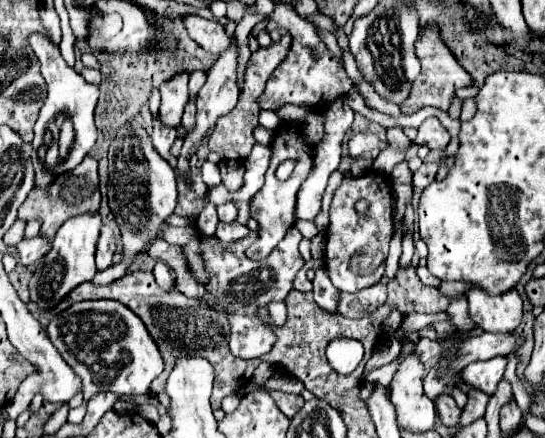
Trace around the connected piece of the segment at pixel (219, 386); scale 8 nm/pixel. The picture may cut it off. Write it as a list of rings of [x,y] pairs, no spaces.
[[[145,271],[127,273],[121,279],[109,283],[105,287],[93,287],[91,283],[81,283],[47,313],[49,313],[49,317],[57,315],[57,313],[65,311],[69,305],[73,305],[75,301],[85,301],[85,299],[115,299],[115,301],[121,301],[123,305],[127,305],[133,313],[137,313],[141,317],[141,321],[145,323],[149,335],[157,343],[157,347],[163,355],[163,361],[165,361],[165,371],[161,373],[161,377],[157,377],[157,381],[153,381],[153,385],[149,389],[153,395],[165,391],[165,381],[167,381],[169,373],[173,371],[177,357],[189,357],[189,355],[205,357],[215,367],[213,409],[221,409],[223,397],[237,393],[251,381],[251,375],[255,369],[253,359],[239,359],[239,357],[235,359],[233,353],[229,353],[229,335],[225,333],[225,331],[229,331],[229,317],[225,317],[225,313],[217,313],[215,309],[209,309],[201,299],[185,297],[175,285],[169,291],[163,291],[157,285],[153,273],[145,273]]]

